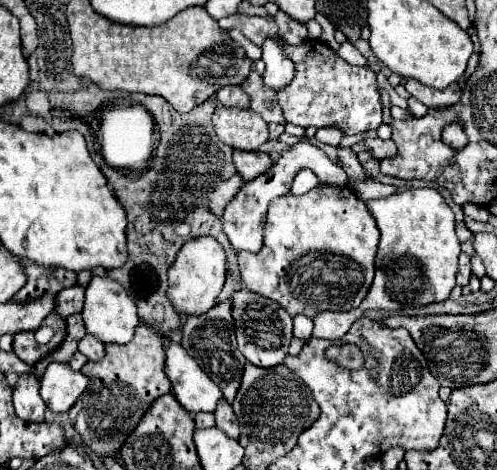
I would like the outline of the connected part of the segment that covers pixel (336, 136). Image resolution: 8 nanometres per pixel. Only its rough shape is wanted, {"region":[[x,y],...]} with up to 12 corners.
{"region":[[335,127],[317,129],[315,135],[321,143],[337,147],[343,133]]}

